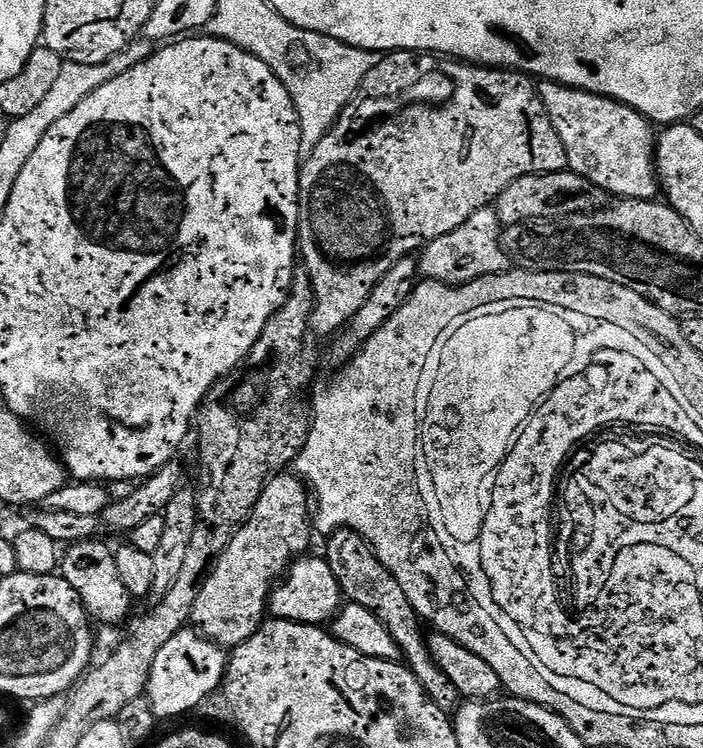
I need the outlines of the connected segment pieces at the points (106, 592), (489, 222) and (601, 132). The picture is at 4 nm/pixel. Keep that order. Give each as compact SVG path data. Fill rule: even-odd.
M100 538L80 540L63 553L58 572L66 582L70 582L70 586L74 586L89 617L96 619L97 616L104 624L120 624L131 614L134 598L118 574L113 545L103 544Z
M489 206L470 214L458 230L442 234L424 245L418 256L418 272L424 280L437 280L443 284L469 284L483 276L493 276L507 272L510 268L510 257L504 248L502 225L495 207Z
M544 82L538 91L558 138L566 150L568 168L612 198L656 200L661 191L656 175L656 141L652 121L630 106L586 90Z

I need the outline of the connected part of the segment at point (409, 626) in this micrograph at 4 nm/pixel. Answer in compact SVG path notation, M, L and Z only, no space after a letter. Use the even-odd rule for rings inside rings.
M340 528L331 533L327 540L328 545L322 549L322 555L327 560L341 593L351 603L366 606L366 610L370 610L370 614L374 614L374 618L378 618L378 622L382 622L382 626L390 630L390 638L394 638L403 663L407 664L408 669L418 678L418 682L422 682L422 690L426 690L428 697L442 711L455 713L462 698L458 690L454 690L454 682L450 682L450 678L446 678L446 674L438 670L428 649L425 625L414 606L410 606L410 598L406 598L402 586L398 586L398 578L394 578L394 574L390 574L390 570L382 566L370 542L366 542L366 538L362 538L362 534L358 534L354 529Z

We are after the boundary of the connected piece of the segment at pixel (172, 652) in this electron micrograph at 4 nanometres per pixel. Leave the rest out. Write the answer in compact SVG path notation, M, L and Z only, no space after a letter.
M185 630L174 634L174 638L170 638L170 642L158 650L158 658L154 658L148 679L146 695L156 717L195 713L207 696L217 695L228 674L228 657L225 649L201 636L199 631Z

